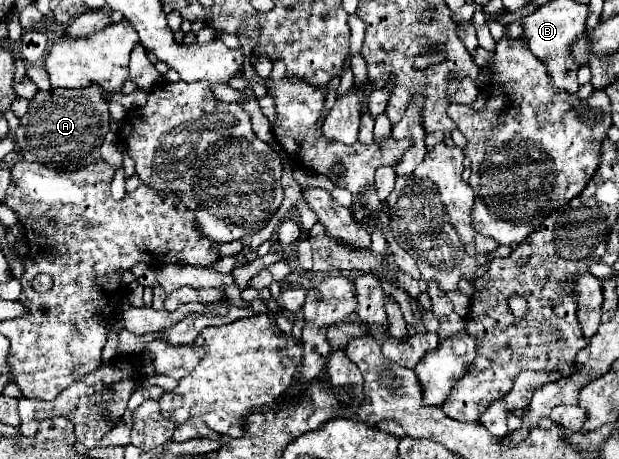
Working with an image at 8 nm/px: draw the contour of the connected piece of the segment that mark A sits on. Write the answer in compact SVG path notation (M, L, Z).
M90 85L88 89L38 89L28 105L26 115L20 119L20 125L16 129L16 143L26 161L38 161L56 171L72 171L88 167L92 161L100 159L100 145L108 133L108 125L108 103L100 97L100 89L96 89L96 85Z

